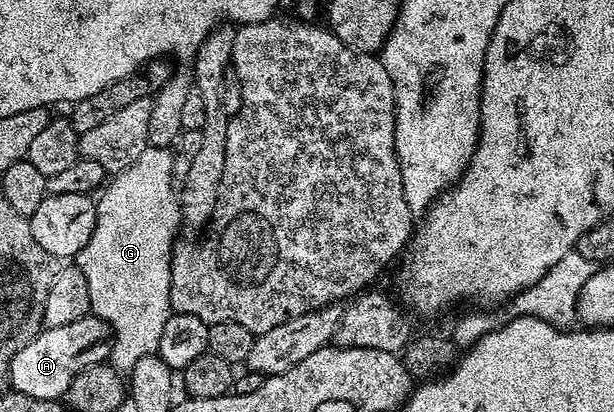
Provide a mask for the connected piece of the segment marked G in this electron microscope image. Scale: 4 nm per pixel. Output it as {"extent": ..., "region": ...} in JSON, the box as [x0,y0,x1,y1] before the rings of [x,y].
{"extent":[74,144,182,372],"region":[[[149,144],[134,164],[111,175],[110,181],[95,199],[94,232],[90,232],[90,240],[86,240],[74,259],[74,265],[80,269],[82,276],[86,276],[86,284],[90,287],[91,313],[112,328],[110,362],[121,372],[129,372],[142,357],[159,351],[162,328],[166,328],[168,315],[173,313],[170,304],[172,247],[178,241],[176,233],[182,230],[182,219],[178,186],[175,181],[172,183],[172,153],[167,146]]]}

